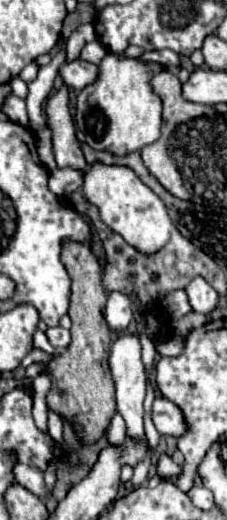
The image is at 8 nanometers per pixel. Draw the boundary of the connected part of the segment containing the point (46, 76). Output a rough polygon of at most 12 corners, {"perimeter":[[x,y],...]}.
{"perimeter":[[65,48],[39,68],[29,86],[27,112],[31,128],[45,126],[43,104],[49,98]]}

